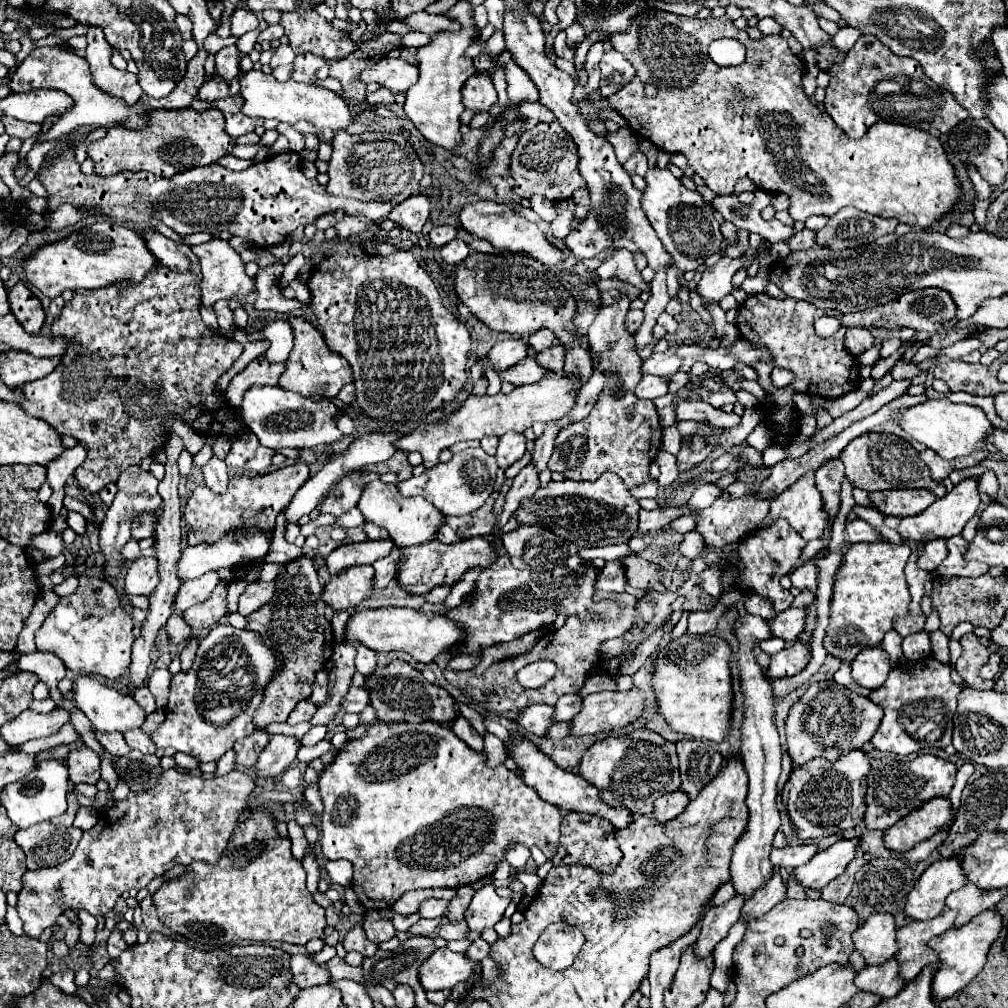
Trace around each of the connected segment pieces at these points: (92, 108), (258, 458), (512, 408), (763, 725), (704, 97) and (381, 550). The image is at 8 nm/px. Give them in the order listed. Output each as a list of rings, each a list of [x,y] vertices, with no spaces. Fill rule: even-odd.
[[[42,46],[42,48],[34,48],[16,68],[12,82],[10,82],[12,92],[28,92],[28,90],[40,90],[40,88],[52,88],[52,90],[62,90],[68,96],[72,96],[74,100],[74,108],[64,114],[58,122],[54,122],[54,126],[48,130],[48,134],[44,134],[40,140],[50,140],[62,134],[72,132],[78,126],[104,126],[104,128],[112,128],[112,126],[126,126],[126,128],[134,128],[134,130],[142,130],[148,126],[150,122],[150,106],[144,104],[142,100],[138,100],[136,104],[124,104],[124,100],[108,96],[106,92],[102,92],[94,80],[92,74],[86,66],[82,66],[82,58],[76,56],[74,52],[70,52],[68,48],[60,48],[60,46]]]
[[[158,264],[140,284],[114,284],[110,288],[100,288],[100,290],[76,290],[74,292],[74,298],[62,308],[62,314],[54,320],[52,324],[52,336],[66,336],[70,338],[70,348],[68,352],[62,356],[62,364],[54,368],[54,372],[50,372],[46,378],[40,378],[40,380],[34,380],[30,384],[24,384],[20,390],[24,392],[26,400],[22,404],[22,408],[30,414],[30,416],[36,416],[36,418],[42,418],[46,420],[50,426],[56,428],[56,432],[60,436],[64,434],[70,434],[74,436],[78,442],[86,444],[88,446],[88,456],[84,460],[84,464],[80,468],[76,468],[74,476],[80,484],[80,488],[86,488],[90,492],[100,492],[106,484],[110,482],[116,482],[118,476],[130,468],[130,466],[140,466],[140,462],[148,456],[154,456],[158,454],[166,442],[168,442],[168,430],[164,426],[164,418],[180,418],[184,424],[188,424],[194,432],[198,432],[200,436],[226,436],[230,440],[230,452],[226,456],[226,466],[230,470],[230,476],[240,476],[240,474],[246,474],[246,476],[260,476],[260,474],[266,474],[270,470],[270,464],[272,464],[272,456],[274,452],[264,448],[258,440],[256,440],[256,434],[250,432],[250,428],[244,424],[244,420],[240,420],[240,414],[236,408],[232,408],[228,404],[228,400],[224,398],[224,394],[218,392],[218,378],[228,372],[232,368],[232,364],[240,358],[242,354],[242,344],[240,342],[234,342],[234,340],[224,340],[224,336],[220,336],[218,332],[210,330],[204,326],[202,318],[200,318],[200,310],[198,310],[198,304],[200,304],[200,286],[198,286],[198,278],[192,276],[192,274],[176,274],[172,270],[168,270],[166,266]]]
[[[528,356],[520,364],[508,368],[508,372],[498,372],[502,382],[510,382],[518,388],[514,388],[510,394],[496,394],[496,396],[468,396],[464,404],[460,406],[460,412],[452,412],[450,416],[442,416],[440,420],[420,424],[416,432],[406,434],[400,438],[394,446],[398,450],[406,452],[420,452],[424,458],[424,468],[432,468],[438,464],[438,454],[444,448],[454,446],[456,442],[462,440],[482,440],[484,436],[504,436],[506,432],[524,432],[526,428],[532,428],[534,422],[554,422],[564,416],[568,416],[570,408],[576,404],[576,396],[580,392],[580,376],[568,378],[566,374],[558,372],[548,372],[538,366],[538,362]],[[544,376],[544,380],[540,380]],[[536,382],[536,384],[534,384]],[[530,384],[530,386],[524,386]]]
[[[744,616],[738,618],[734,624],[734,634],[740,642],[740,654],[738,654],[738,668],[740,668],[740,680],[742,680],[742,690],[746,694],[746,718],[742,726],[742,762],[748,772],[748,793],[746,804],[750,810],[750,822],[746,832],[740,836],[734,848],[732,864],[730,864],[730,874],[732,874],[732,884],[736,894],[750,898],[768,876],[772,876],[772,862],[770,862],[770,850],[772,850],[772,838],[780,828],[780,814],[776,808],[776,782],[780,776],[780,758],[782,758],[782,748],[780,748],[780,738],[776,732],[774,724],[774,710],[772,710],[772,686],[766,682],[762,676],[764,670],[758,666],[754,660],[752,648],[760,640],[772,638],[772,630],[768,628],[768,622],[764,622],[760,616]]]
[[[648,10],[648,12],[640,12],[632,18],[632,24],[628,28],[628,32],[614,32],[612,36],[608,36],[608,42],[612,44],[614,50],[620,50],[626,58],[630,58],[632,66],[636,68],[636,78],[626,84],[624,88],[620,88],[618,92],[612,94],[610,98],[606,98],[610,102],[610,106],[620,112],[630,130],[640,136],[640,138],[646,138],[650,142],[654,142],[658,148],[662,148],[664,152],[670,152],[670,154],[684,154],[688,158],[688,164],[706,180],[708,188],[716,194],[732,194],[732,188],[736,184],[738,178],[750,178],[760,190],[766,190],[766,192],[784,192],[790,196],[790,216],[794,220],[806,220],[808,216],[832,216],[836,214],[838,210],[846,208],[846,206],[854,206],[862,212],[868,212],[868,214],[876,214],[876,216],[884,216],[884,218],[896,218],[898,222],[902,224],[908,224],[912,228],[930,228],[934,222],[946,218],[954,206],[958,204],[958,200],[962,198],[962,188],[960,188],[960,180],[956,176],[956,168],[952,166],[952,162],[948,160],[946,156],[946,150],[942,146],[942,142],[934,136],[930,136],[928,132],[924,130],[918,130],[918,128],[912,128],[912,126],[904,126],[904,124],[892,124],[892,122],[880,122],[880,124],[874,124],[860,140],[852,140],[848,136],[844,136],[844,132],[832,122],[832,118],[826,114],[826,112],[820,112],[810,100],[808,96],[804,94],[802,90],[802,62],[796,54],[792,54],[792,50],[788,48],[788,42],[784,36],[776,34],[776,36],[764,36],[762,40],[752,40],[744,30],[738,30],[732,20],[728,22],[728,16],[722,16],[722,18],[706,18],[706,20],[698,20],[698,18],[684,18],[684,16],[674,16],[670,12],[664,12],[664,10]],[[718,38],[736,38],[740,40],[744,46],[746,46],[746,60],[744,64],[736,66],[736,68],[720,68],[716,66],[710,56],[708,56],[708,44],[712,40],[718,40]],[[650,82],[658,88],[658,94],[654,98],[648,98],[644,96],[644,84]]]
[[[392,538],[342,544],[326,556],[326,566],[328,566],[330,574],[340,574],[342,570],[346,570],[348,566],[354,566],[354,564],[372,564],[374,560],[388,556],[388,552],[392,552],[392,548],[394,548]]]

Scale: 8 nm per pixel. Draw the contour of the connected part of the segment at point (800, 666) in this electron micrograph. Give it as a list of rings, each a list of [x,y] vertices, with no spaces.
[[[794,642],[790,648],[780,650],[772,656],[772,662],[768,666],[768,676],[774,678],[786,678],[800,674],[810,662],[810,648],[804,648],[804,644]]]

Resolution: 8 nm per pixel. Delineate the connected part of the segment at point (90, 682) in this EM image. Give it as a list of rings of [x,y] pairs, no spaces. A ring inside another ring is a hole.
[[[94,676],[78,678],[74,682],[72,690],[74,690],[76,706],[88,716],[94,730],[100,734],[106,734],[106,732],[122,732],[124,734],[126,730],[140,728],[144,718],[146,718],[146,712],[136,704],[136,700],[130,694],[122,694],[122,692],[106,686],[102,680],[98,680]]]

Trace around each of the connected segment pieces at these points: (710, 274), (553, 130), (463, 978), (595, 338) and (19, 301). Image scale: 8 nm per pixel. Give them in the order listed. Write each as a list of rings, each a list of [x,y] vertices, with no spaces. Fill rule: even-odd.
[[[722,256],[714,266],[706,268],[702,280],[698,282],[698,294],[708,302],[720,302],[722,296],[732,292],[732,276],[744,264],[742,260],[734,260],[730,256]]]
[[[536,124],[532,130],[526,130],[516,150],[512,152],[510,172],[514,178],[514,194],[520,198],[530,198],[532,194],[542,194],[550,200],[570,198],[576,188],[584,186],[584,180],[578,172],[578,152],[572,136],[558,124]]]
[[[440,948],[420,966],[420,982],[426,990],[450,990],[454,984],[468,982],[472,976],[480,974],[480,970],[480,964],[466,954]]]
[[[622,294],[620,302],[608,306],[608,308],[598,308],[598,316],[596,316],[594,324],[588,328],[590,348],[592,348],[592,352],[598,354],[596,368],[608,372],[608,384],[602,390],[600,400],[592,408],[590,416],[586,420],[582,420],[580,424],[564,428],[560,432],[560,436],[556,436],[556,448],[552,452],[548,468],[552,472],[564,474],[564,478],[568,478],[568,480],[592,482],[592,480],[598,480],[598,476],[602,476],[606,470],[610,470],[610,472],[618,474],[628,488],[634,488],[634,486],[638,486],[638,484],[642,484],[642,482],[646,482],[650,478],[648,466],[652,464],[652,460],[656,458],[656,454],[660,450],[662,426],[660,426],[660,420],[658,420],[656,406],[654,406],[652,400],[640,400],[634,394],[636,384],[642,378],[642,372],[640,372],[642,358],[636,354],[636,348],[634,348],[634,342],[632,342],[632,334],[624,326],[624,316],[628,312],[628,306],[630,306],[630,300]]]
[[[18,282],[12,288],[8,288],[8,302],[10,312],[18,318],[22,328],[28,334],[38,334],[46,316],[40,300],[26,288],[24,282]]]

